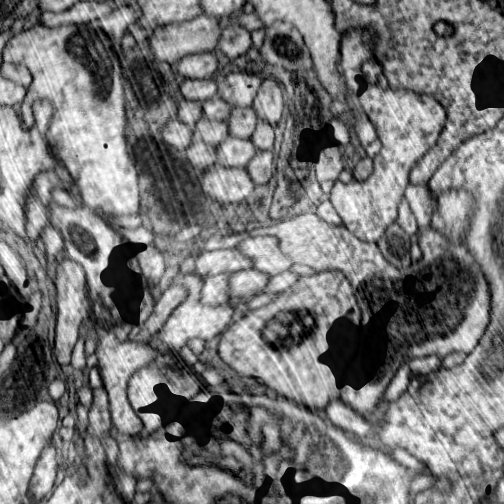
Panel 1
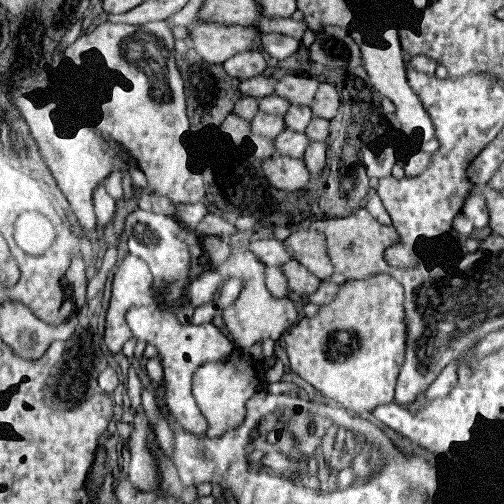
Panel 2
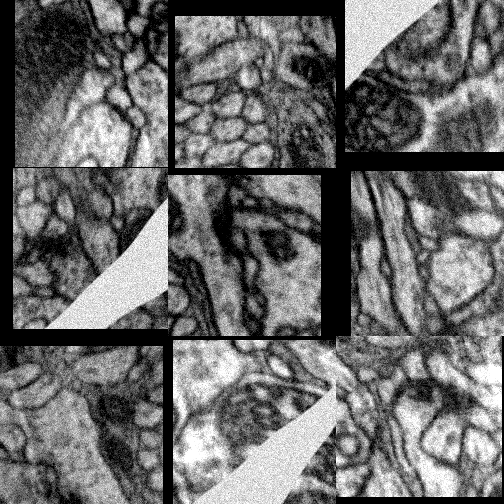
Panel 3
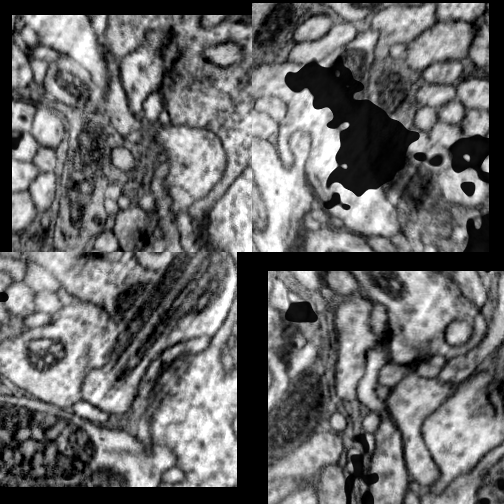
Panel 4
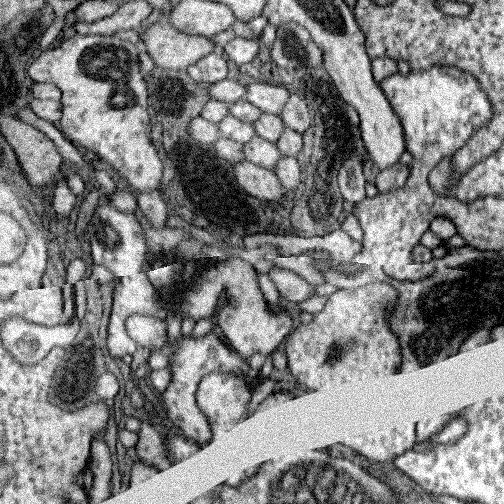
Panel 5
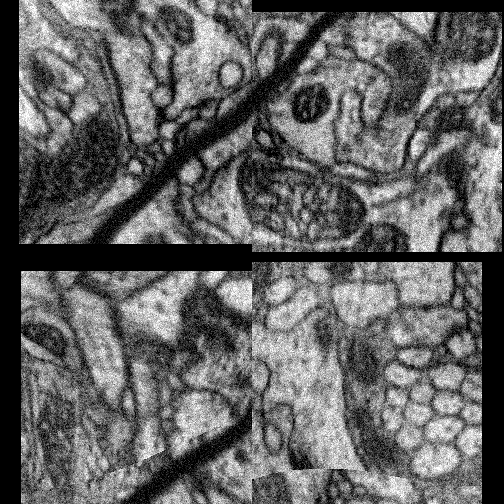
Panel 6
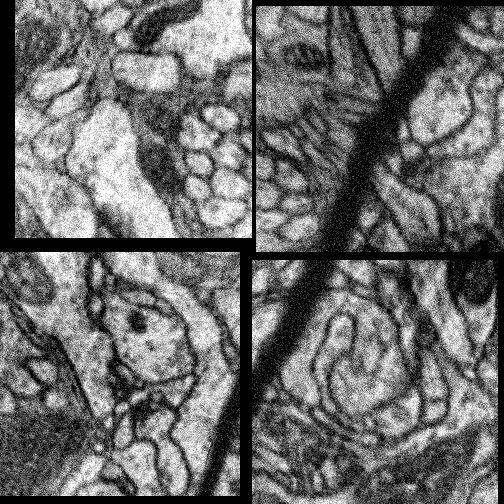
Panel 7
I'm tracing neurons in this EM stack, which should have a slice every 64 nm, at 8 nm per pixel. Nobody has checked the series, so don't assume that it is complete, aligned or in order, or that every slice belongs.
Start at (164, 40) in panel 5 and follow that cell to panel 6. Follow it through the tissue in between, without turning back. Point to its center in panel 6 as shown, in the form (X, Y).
(432, 327)

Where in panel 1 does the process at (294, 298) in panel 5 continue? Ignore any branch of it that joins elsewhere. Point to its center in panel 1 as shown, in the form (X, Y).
(249, 284)

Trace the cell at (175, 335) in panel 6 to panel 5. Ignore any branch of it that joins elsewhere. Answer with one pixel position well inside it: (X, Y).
(438, 112)

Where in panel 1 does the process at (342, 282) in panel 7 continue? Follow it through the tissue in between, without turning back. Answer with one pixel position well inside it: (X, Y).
(283, 281)

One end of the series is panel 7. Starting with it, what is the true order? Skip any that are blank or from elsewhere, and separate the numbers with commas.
7, 3, 6, 4, 1, 2, 5

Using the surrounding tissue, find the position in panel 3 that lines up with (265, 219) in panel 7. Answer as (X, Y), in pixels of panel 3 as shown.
(223, 152)

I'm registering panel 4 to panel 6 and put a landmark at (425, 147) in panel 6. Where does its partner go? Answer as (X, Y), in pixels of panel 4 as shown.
(153, 398)

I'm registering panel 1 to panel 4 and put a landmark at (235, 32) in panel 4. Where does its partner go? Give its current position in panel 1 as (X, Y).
(456, 7)

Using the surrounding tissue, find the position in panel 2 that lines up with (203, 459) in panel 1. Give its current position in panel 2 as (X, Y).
(264, 466)

